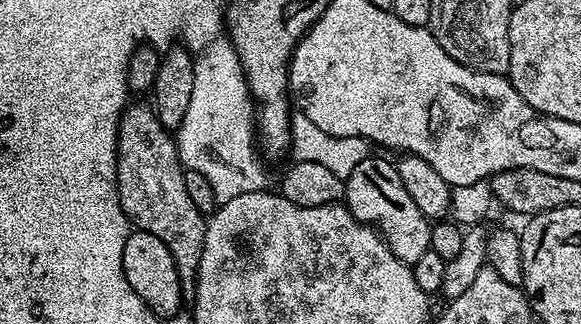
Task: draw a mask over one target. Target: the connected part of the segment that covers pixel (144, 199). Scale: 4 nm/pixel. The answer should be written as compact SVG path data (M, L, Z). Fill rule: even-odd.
M125 105L118 124L116 191L129 223L135 229L150 232L150 236L158 236L158 240L170 248L182 292L185 299L192 300L196 296L196 273L206 244L206 216L194 208L186 192L185 168L180 162L180 153L176 151L173 131L158 120L151 105L132 105Z

